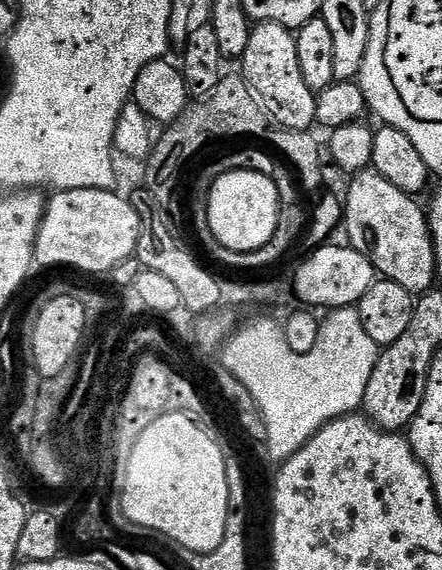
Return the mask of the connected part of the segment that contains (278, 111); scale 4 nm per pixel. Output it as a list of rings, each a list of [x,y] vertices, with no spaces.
[[[270,21],[260,22],[247,43],[247,51],[239,58],[245,82],[253,88],[265,112],[285,131],[309,131],[317,125],[317,94],[303,83],[299,71],[296,36],[287,27]]]

